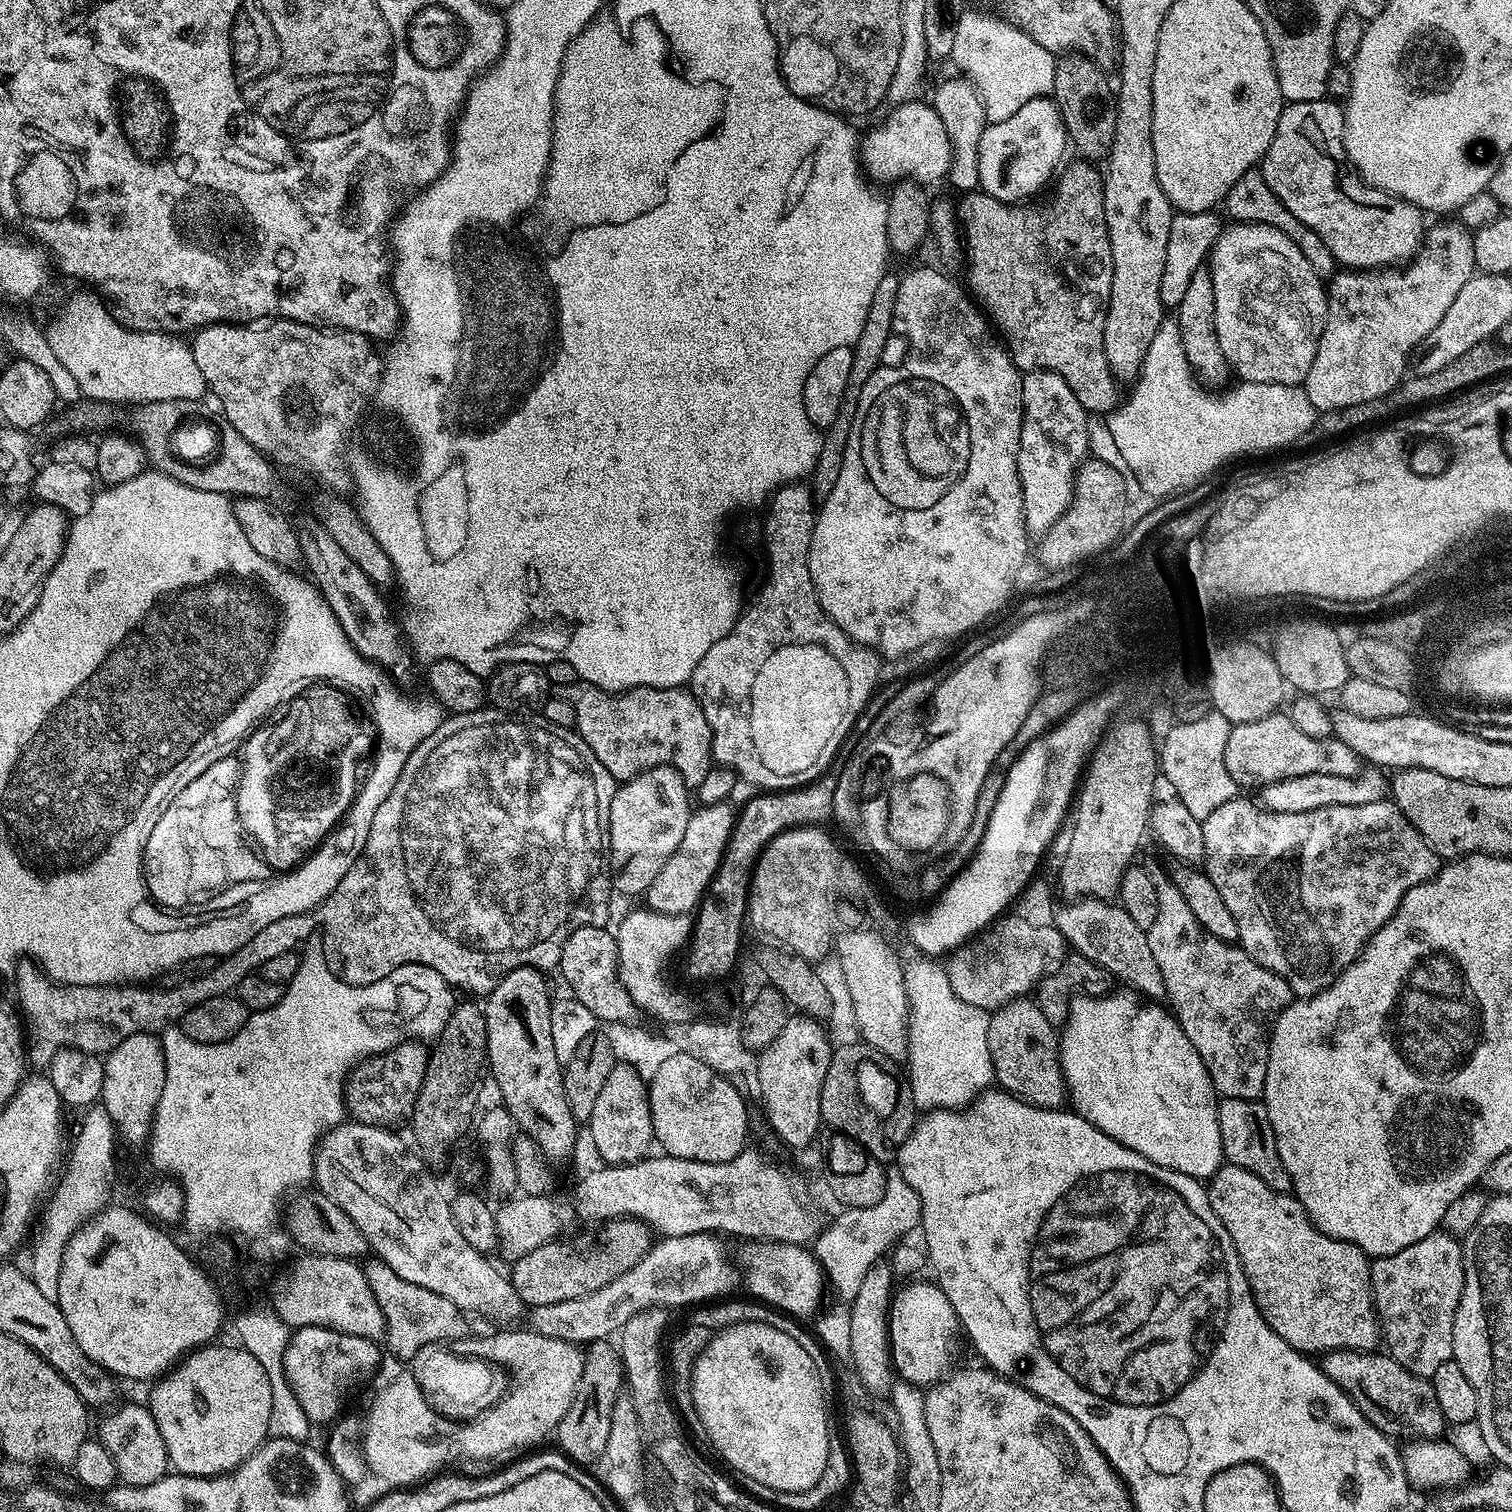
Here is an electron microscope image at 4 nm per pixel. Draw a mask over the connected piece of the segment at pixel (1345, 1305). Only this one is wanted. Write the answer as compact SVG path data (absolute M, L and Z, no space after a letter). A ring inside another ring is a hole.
M1221 1164L1206 1187L1214 1214L1222 1218L1222 1226L1226 1226L1226 1234L1230 1234L1234 1242L1234 1250L1238 1250L1256 1305L1280 1338L1305 1354L1338 1350L1370 1352L1381 1343L1380 1317L1372 1293L1372 1266L1367 1253L1350 1241L1320 1232L1295 1195L1275 1192L1258 1174L1250 1174L1250 1170L1242 1170L1242 1166Z

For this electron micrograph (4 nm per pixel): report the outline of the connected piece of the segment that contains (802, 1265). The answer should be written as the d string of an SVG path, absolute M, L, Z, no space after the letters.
M768 1242L757 1248L760 1249L748 1260L748 1288L753 1292L749 1293L793 1318L811 1317L817 1311L820 1291L826 1288L825 1273L813 1253L803 1244Z

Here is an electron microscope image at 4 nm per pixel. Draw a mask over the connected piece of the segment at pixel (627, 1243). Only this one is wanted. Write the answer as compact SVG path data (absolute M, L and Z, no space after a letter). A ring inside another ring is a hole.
M620 1216L617 1220L610 1220L607 1222L597 1223L589 1232L584 1232L581 1236L576 1236L573 1240L568 1240L569 1238L557 1238L546 1242L542 1246L538 1246L538 1250L530 1250L530 1254L525 1256L520 1256L511 1265L512 1272L510 1271L510 1279L514 1290L518 1294L518 1298L526 1306L531 1306L532 1308L537 1308L538 1306L550 1306L550 1302L566 1302L566 1298L582 1298L582 1294L594 1294L594 1290L602 1290L602 1286L608 1285L610 1282L614 1282L614 1278L618 1278L622 1274L626 1274L626 1270L630 1270L639 1260L642 1259L648 1251L653 1246L654 1243L654 1232L647 1224L642 1220L636 1220L633 1216Z

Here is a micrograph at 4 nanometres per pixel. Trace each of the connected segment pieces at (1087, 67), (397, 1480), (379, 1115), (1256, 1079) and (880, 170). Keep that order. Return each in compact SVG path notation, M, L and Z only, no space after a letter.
M1068 54L1056 61L1051 99L1058 106L1071 147L1076 147L1084 155L1081 157L1088 162L1107 161L1114 146L1116 93L1104 76L1107 76L1105 69L1079 54Z
M531 1330L496 1331L500 1332L493 1336L473 1335L468 1338L468 1352L484 1352L488 1360L512 1364L512 1372L516 1372L516 1388L512 1388L512 1396L508 1396L504 1404L488 1408L472 1428L452 1428L452 1424L436 1420L436 1416L424 1408L424 1399L420 1392L416 1392L412 1375L402 1374L373 1398L372 1409L368 1412L362 1451L371 1475L373 1472L381 1476L388 1486L412 1486L449 1466L456 1466L459 1460L473 1460L480 1464L499 1456L511 1457L521 1450L531 1449L536 1446L531 1444L555 1433L566 1410L570 1410L570 1402L582 1378L585 1353L575 1344Z
M405 1042L392 1051L373 1057L354 1068L344 1091L344 1101L351 1119L358 1124L391 1129L409 1119L415 1098L422 1086L428 1056L418 1042Z
M1160 864L1148 868L1154 890L1158 890L1158 918L1154 926L1147 928L1150 954L1162 970L1162 982L1166 982L1166 1000L1176 1021L1182 1026L1186 1038L1198 1050L1198 1058L1206 1066L1217 1093L1223 1098L1260 1100L1266 1086L1266 1062L1268 1061L1268 1037L1280 1013L1292 1003L1292 987L1269 968L1263 968L1248 952L1239 946L1214 938L1205 930L1198 918L1194 918L1182 890L1178 890L1173 877L1164 873Z
M917 99L895 105L892 113L862 140L862 164L873 181L890 180L897 182L911 178L917 182L924 180L943 181L952 165L952 143L931 103L918 104Z

